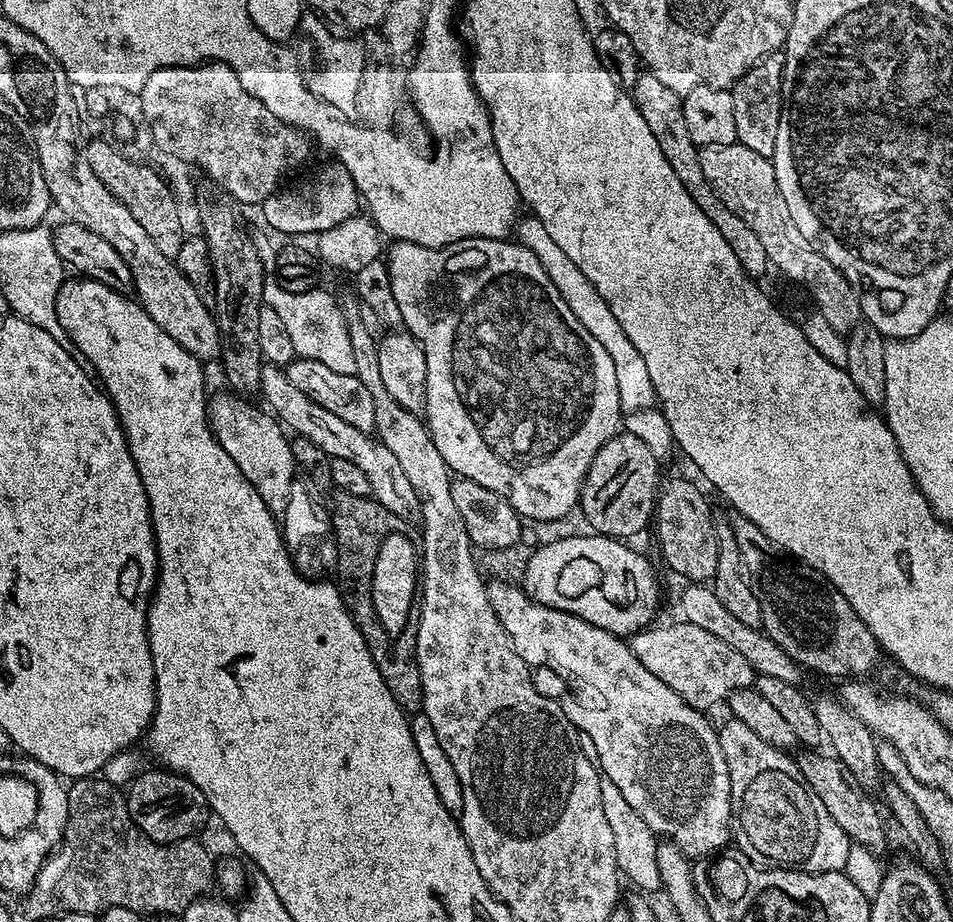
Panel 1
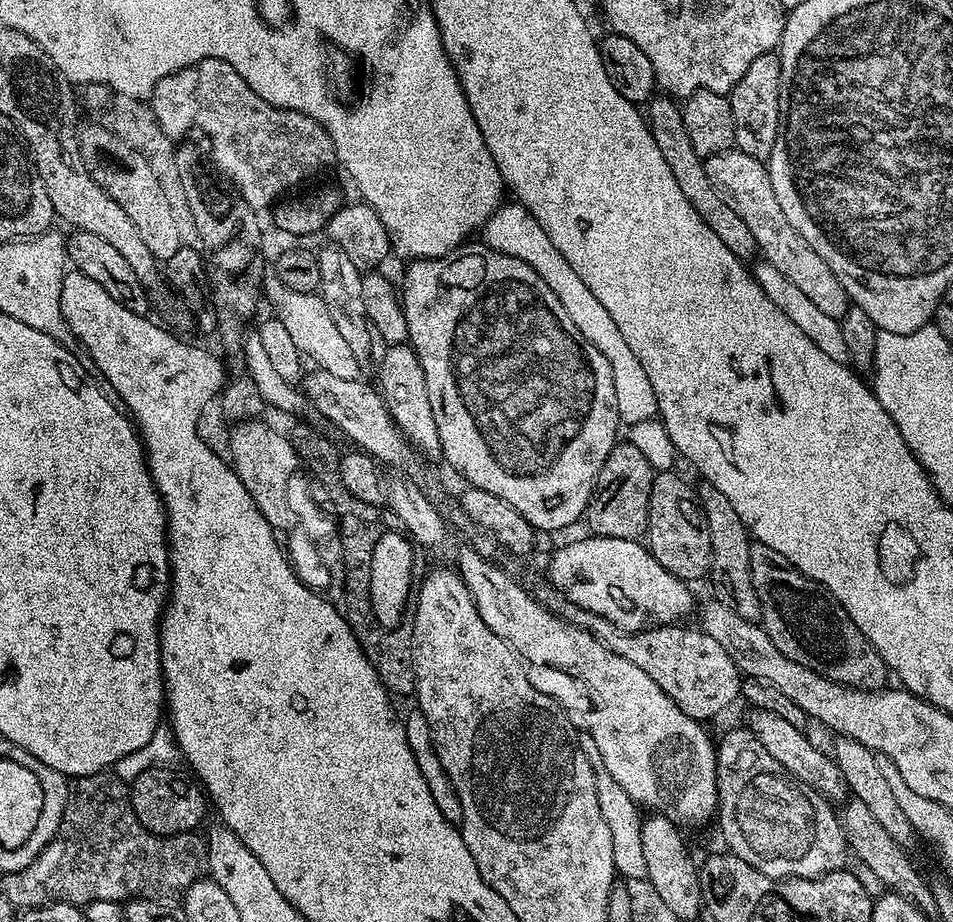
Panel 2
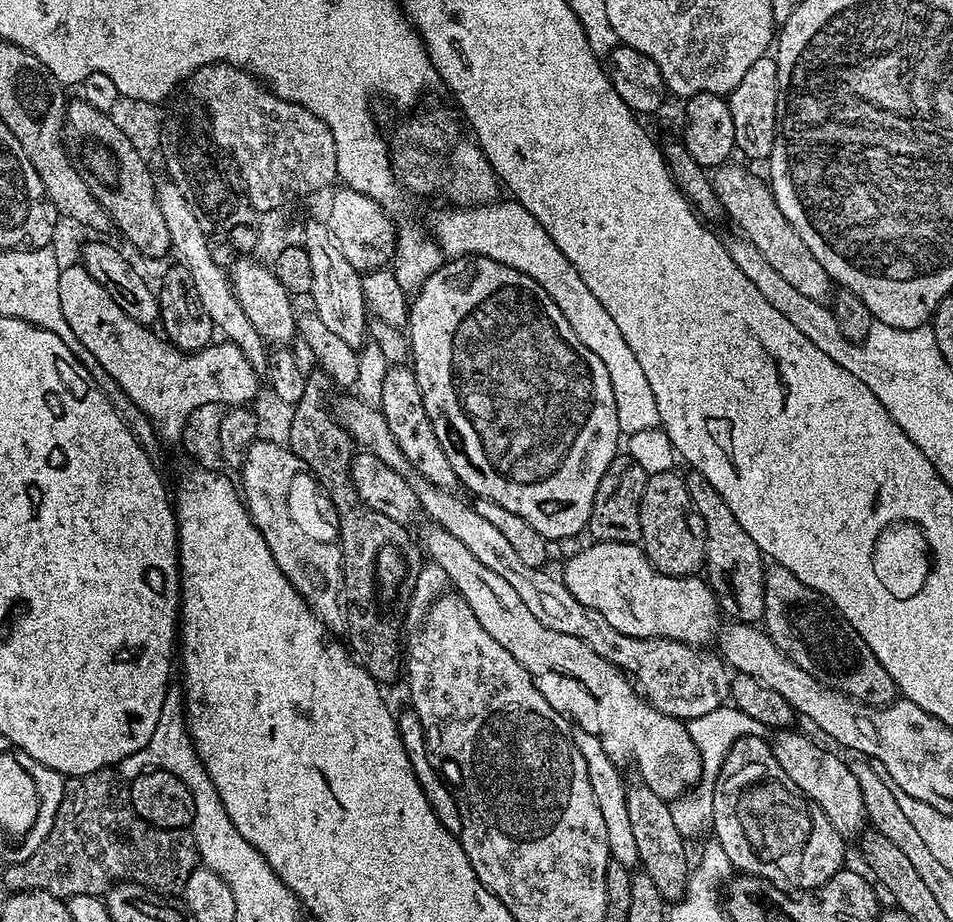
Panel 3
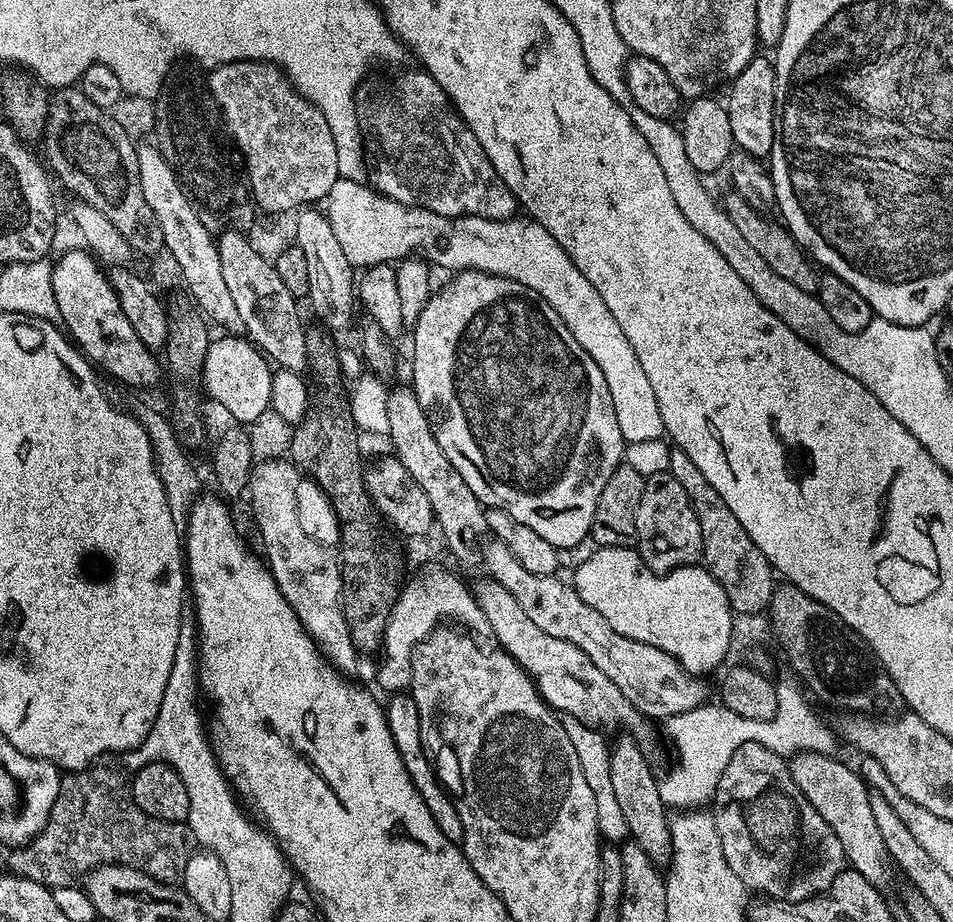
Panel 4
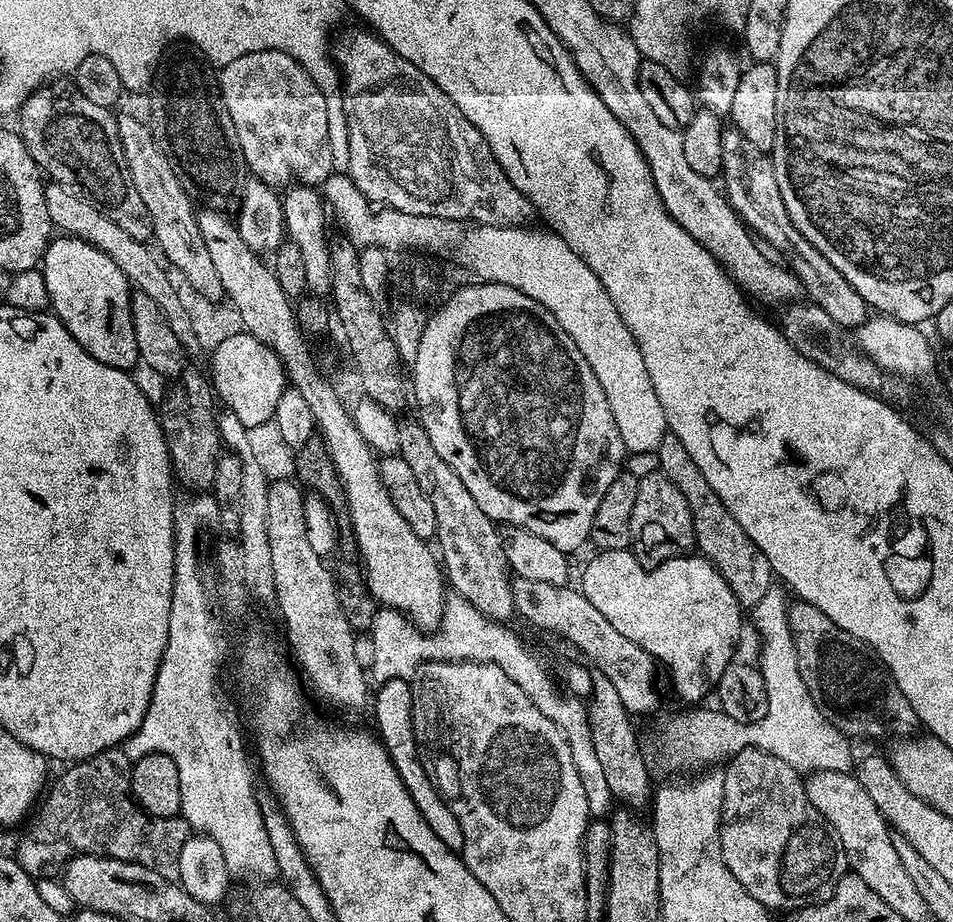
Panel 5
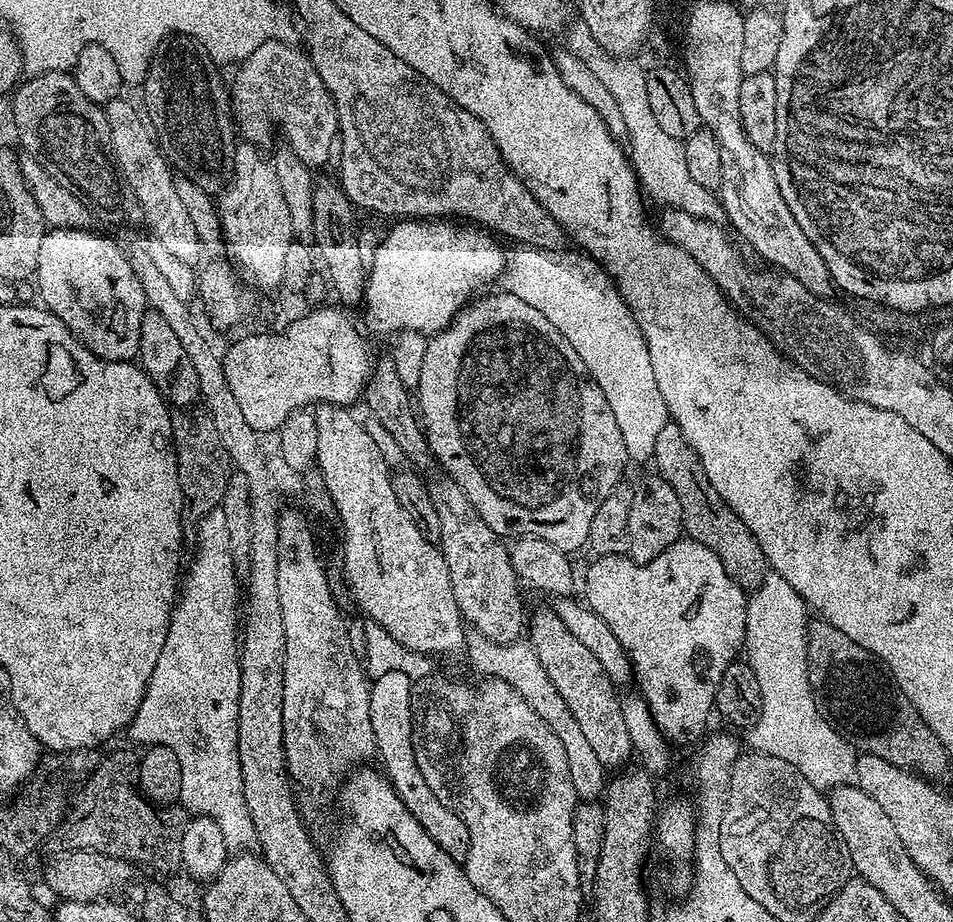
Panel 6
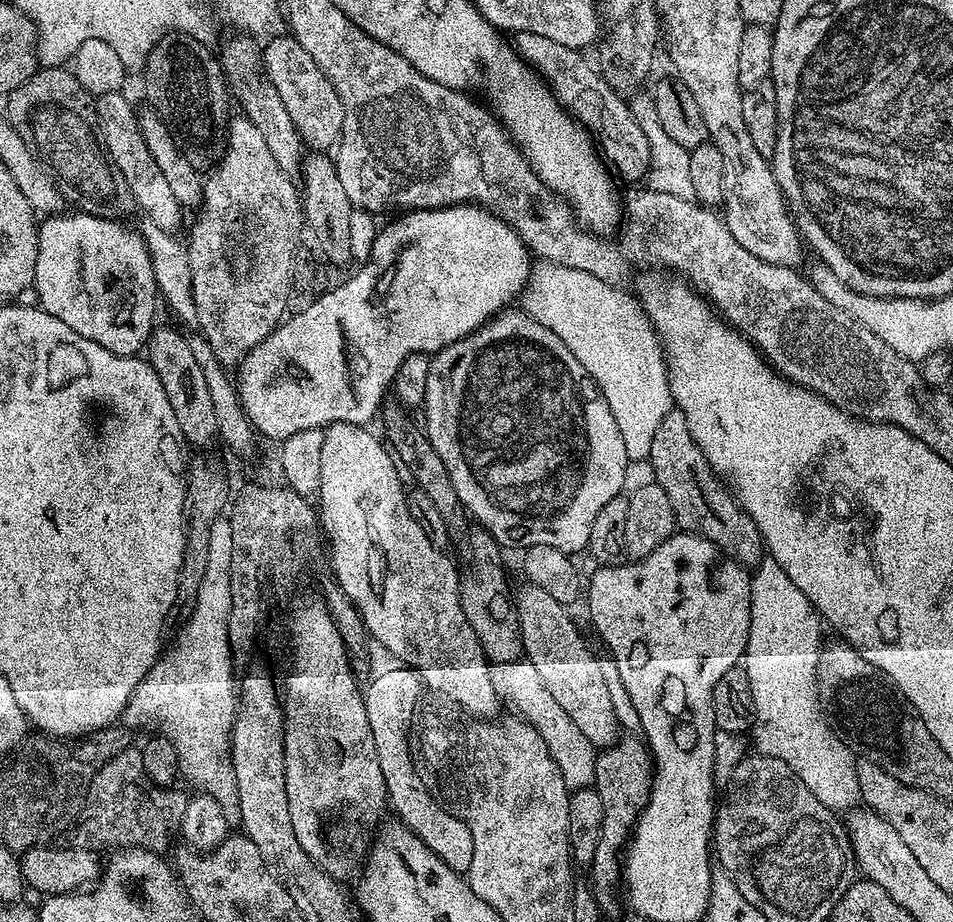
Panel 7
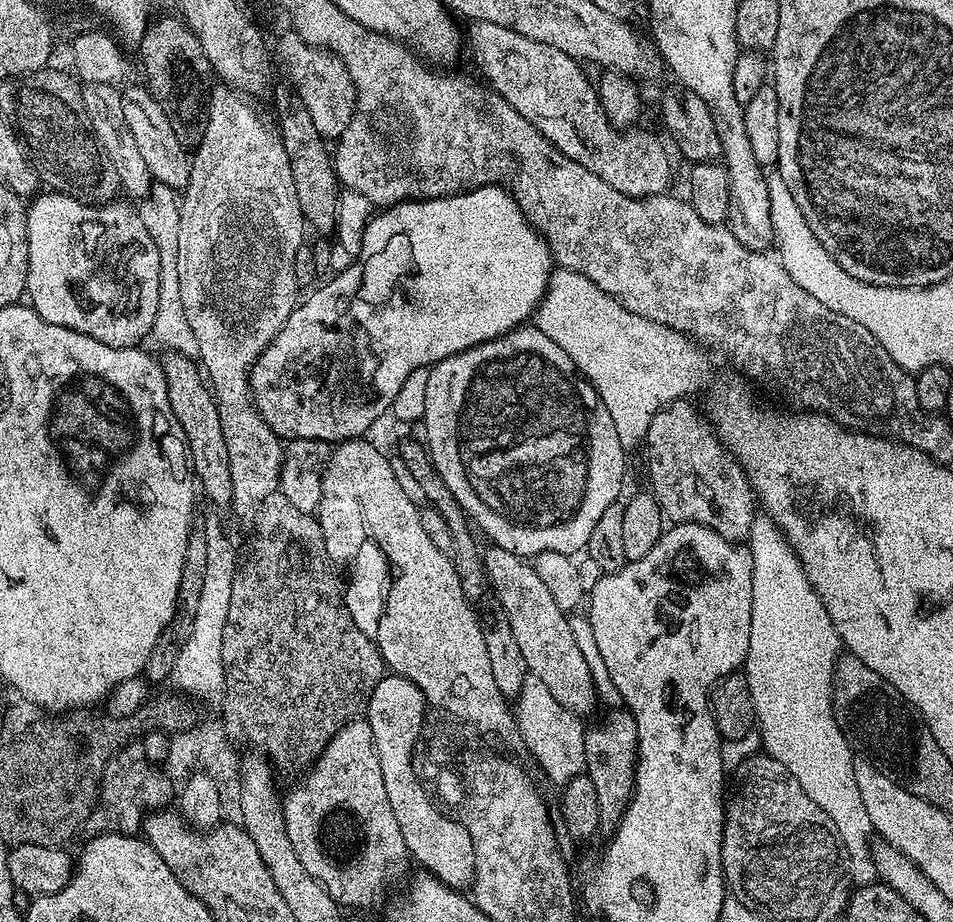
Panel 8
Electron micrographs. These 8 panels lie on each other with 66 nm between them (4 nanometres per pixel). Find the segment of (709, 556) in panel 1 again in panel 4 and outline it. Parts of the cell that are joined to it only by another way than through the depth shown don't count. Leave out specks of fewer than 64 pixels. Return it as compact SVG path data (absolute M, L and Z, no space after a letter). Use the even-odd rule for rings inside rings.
M671 472L645 477L641 501L635 515L636 549L645 566L661 576L674 569L696 564L703 557L704 543L698 518L686 490Z

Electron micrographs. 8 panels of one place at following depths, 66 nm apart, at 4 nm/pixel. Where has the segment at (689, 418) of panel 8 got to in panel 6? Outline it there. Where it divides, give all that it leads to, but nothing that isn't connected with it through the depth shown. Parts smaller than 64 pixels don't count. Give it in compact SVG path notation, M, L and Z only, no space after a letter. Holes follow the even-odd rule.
M669 422L662 426L658 434L658 442L654 442L654 454L652 455L655 471L674 488L678 494L679 505L682 506L683 531L687 539L696 540L706 550L714 550L718 554L718 562L726 566L726 574L745 592L751 594L756 592L769 574L766 554L762 554L762 546L758 546L758 538L746 530L746 522L722 502L718 490L710 486L710 478L706 478L706 470L702 470L702 462L698 462L698 454L682 438L682 430Z

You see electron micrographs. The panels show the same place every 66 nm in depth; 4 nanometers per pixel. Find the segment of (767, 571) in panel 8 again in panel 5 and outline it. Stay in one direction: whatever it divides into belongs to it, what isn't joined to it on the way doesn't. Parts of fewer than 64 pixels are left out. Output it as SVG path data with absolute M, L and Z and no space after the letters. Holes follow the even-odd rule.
M773 586L770 590L766 590L766 598L762 598L762 602L758 602L750 609L750 624L756 627L756 632L760 635L758 667L766 682L766 699L770 701L766 718L753 724L743 724L742 722L734 722L734 718L723 714L691 716L690 713L684 712L681 716L666 717L657 728L651 729L650 735L656 739L656 749L659 750L662 766L668 773L673 771L675 764L680 768L692 768L696 763L704 764L707 760L722 759L721 761L723 761L725 758L735 756L743 748L760 748L764 752L774 754L774 758L782 758L782 762L786 762L801 774L846 772L853 767L853 741L849 737L843 736L824 717L822 710L818 710L814 698L810 698L810 690L806 686L806 682L802 682L802 674L798 670L798 654L788 621L790 599L788 600L787 595L789 596L789 593L783 587Z

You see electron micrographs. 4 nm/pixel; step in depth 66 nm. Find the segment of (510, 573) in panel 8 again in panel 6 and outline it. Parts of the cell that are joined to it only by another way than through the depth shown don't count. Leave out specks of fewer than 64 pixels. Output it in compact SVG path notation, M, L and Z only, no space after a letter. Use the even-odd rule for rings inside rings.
M551 607L533 616L531 613L526 632L529 637L532 635L530 643L534 654L538 654L538 662L542 662L542 670L546 670L550 682L554 682L554 690L562 694L562 700L566 702L570 714L574 714L574 722L578 722L582 735L590 741L598 762L602 762L608 770L623 769L629 763L627 760L633 759L634 753L630 733L626 730L626 718L622 718L621 693L606 670L602 670L602 662L598 662L598 658L594 658L594 654L590 654L590 650L586 650L574 634L570 634L566 622L562 622Z

